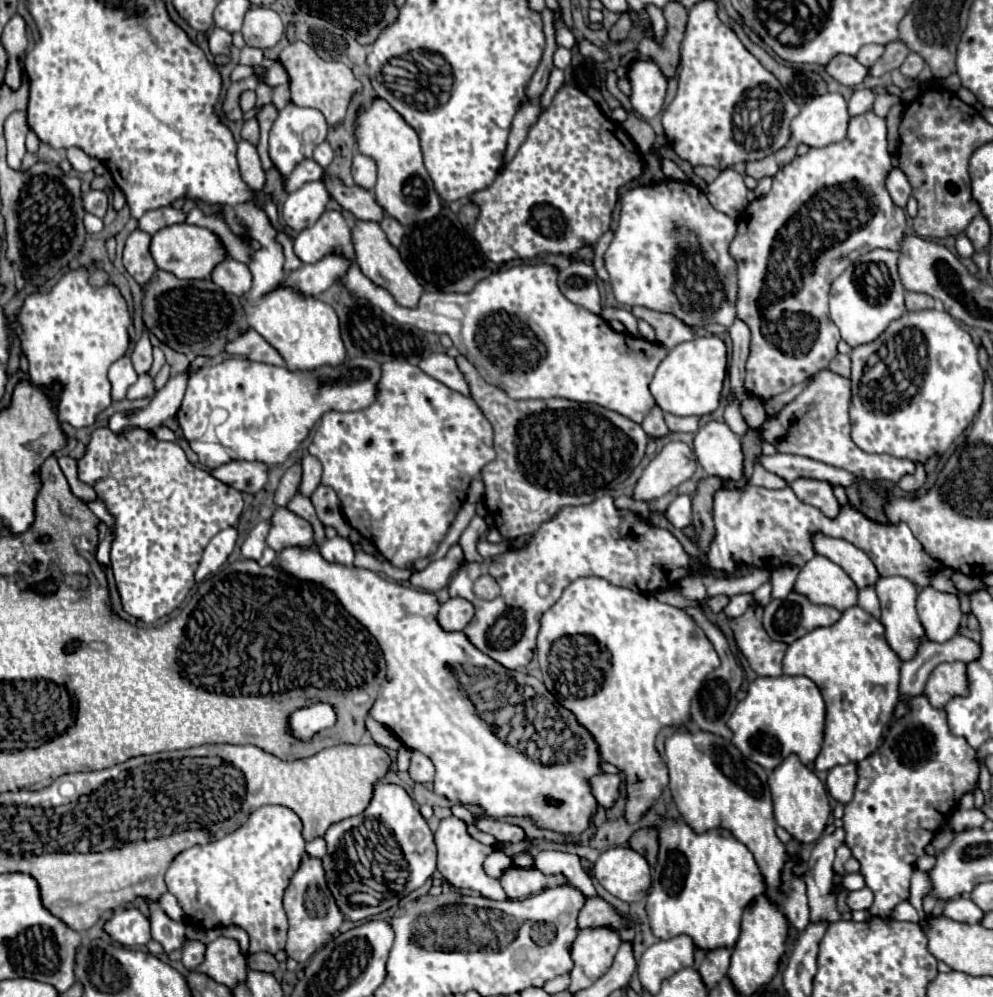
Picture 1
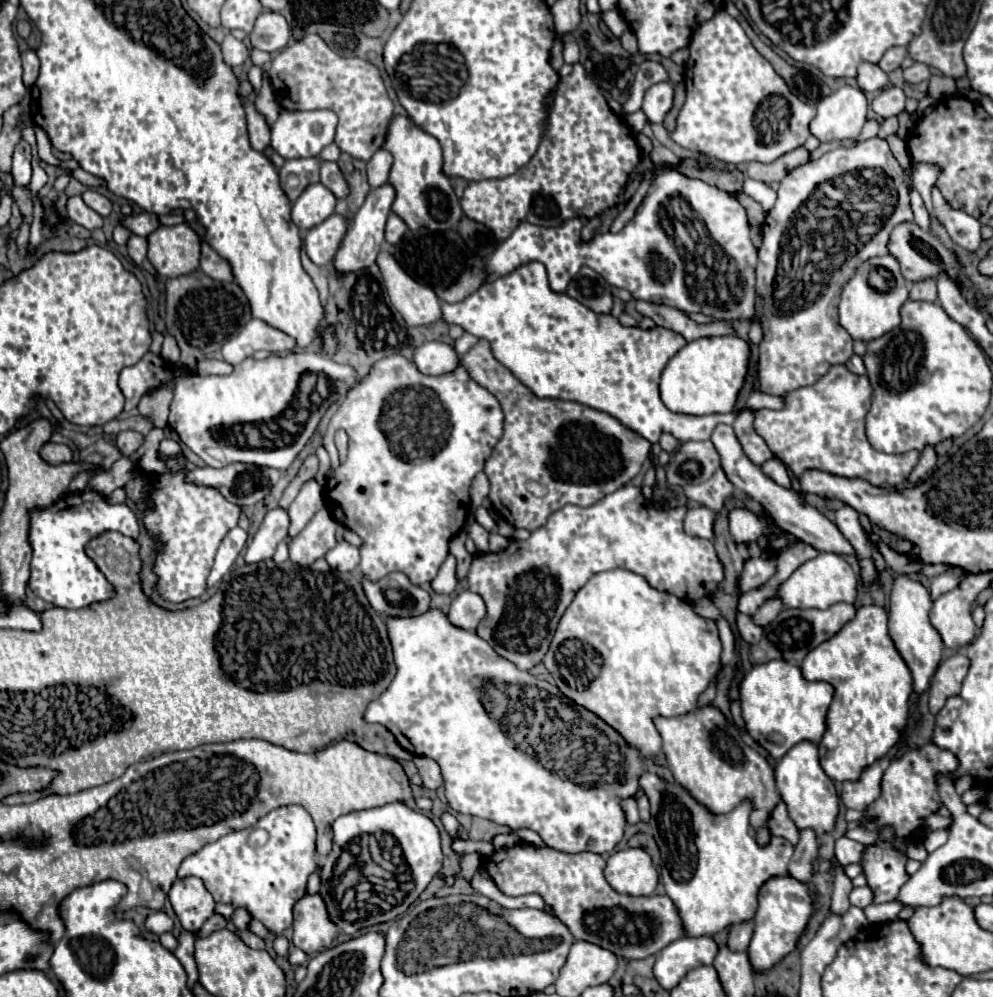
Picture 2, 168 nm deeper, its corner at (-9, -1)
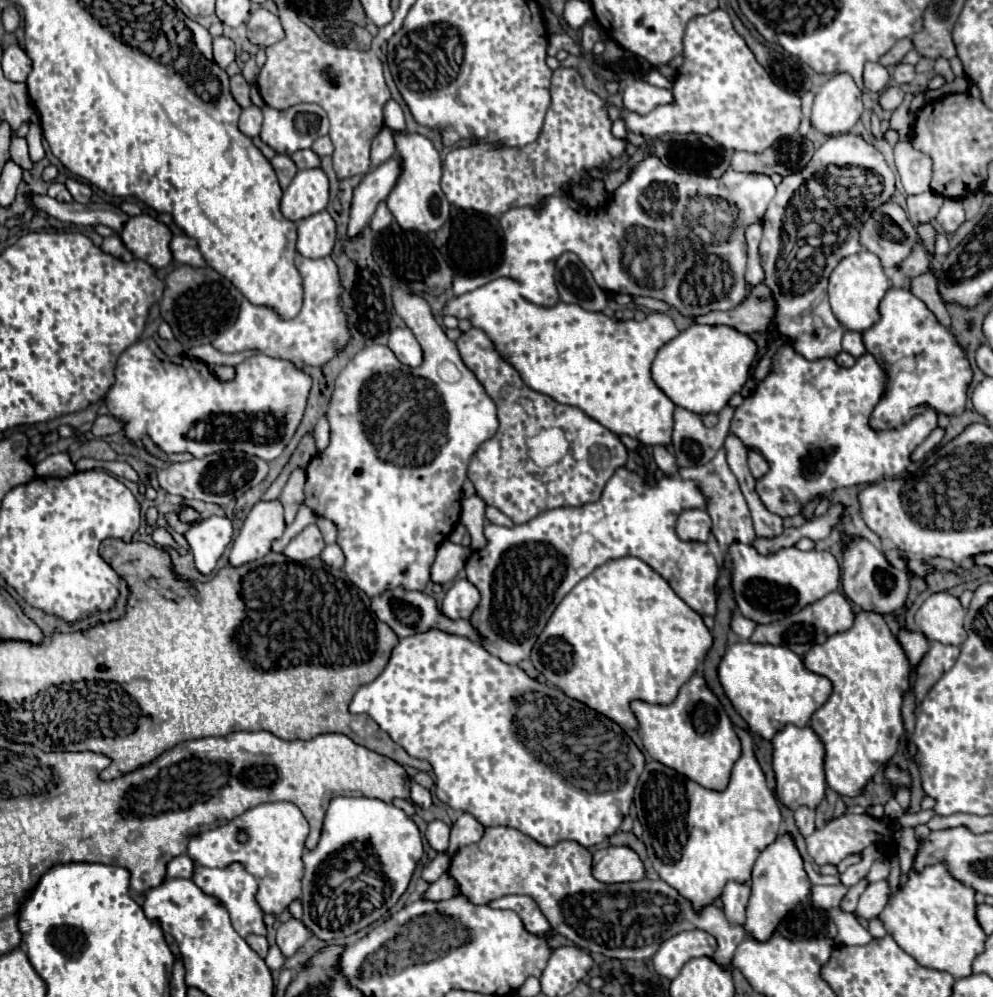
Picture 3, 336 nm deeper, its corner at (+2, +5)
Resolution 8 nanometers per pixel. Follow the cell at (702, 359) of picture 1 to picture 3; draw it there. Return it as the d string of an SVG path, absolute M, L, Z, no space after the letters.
M693 324L667 342L653 360L653 380L681 408L695 414L719 414L749 378L757 344L729 326Z

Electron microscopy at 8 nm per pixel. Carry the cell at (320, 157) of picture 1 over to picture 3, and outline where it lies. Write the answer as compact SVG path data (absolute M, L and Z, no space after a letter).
M329 136L317 138L317 140L313 142L311 150L313 150L317 156L331 156L331 154L333 154L333 144L331 144L331 138L329 138Z

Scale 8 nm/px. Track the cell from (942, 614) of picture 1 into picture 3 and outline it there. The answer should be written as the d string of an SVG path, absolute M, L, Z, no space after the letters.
M935 592L917 610L915 624L927 640L959 646L967 636L963 618L965 608L961 606L959 598L949 596L947 592Z

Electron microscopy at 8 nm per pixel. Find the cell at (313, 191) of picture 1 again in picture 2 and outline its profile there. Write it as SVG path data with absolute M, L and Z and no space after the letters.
M310 184L292 204L292 222L300 230L310 230L324 222L336 206L336 196L322 184Z

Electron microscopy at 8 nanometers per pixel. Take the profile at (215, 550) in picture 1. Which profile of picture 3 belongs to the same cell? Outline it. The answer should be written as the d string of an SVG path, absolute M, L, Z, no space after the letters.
M209 516L197 524L191 524L183 534L193 550L195 564L201 574L211 574L221 558L225 546L231 542L233 528L225 516Z

